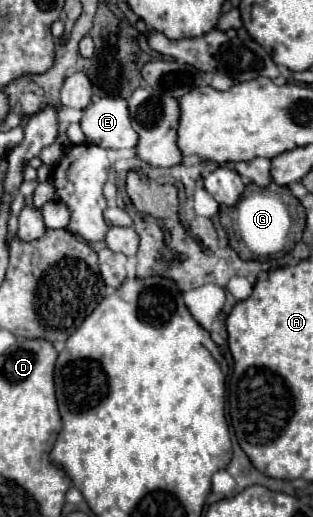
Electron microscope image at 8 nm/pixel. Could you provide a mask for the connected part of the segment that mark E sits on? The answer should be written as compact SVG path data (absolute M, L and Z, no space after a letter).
M100 98L84 108L80 120L90 144L102 148L134 148L138 134L132 130L128 102L122 98Z

